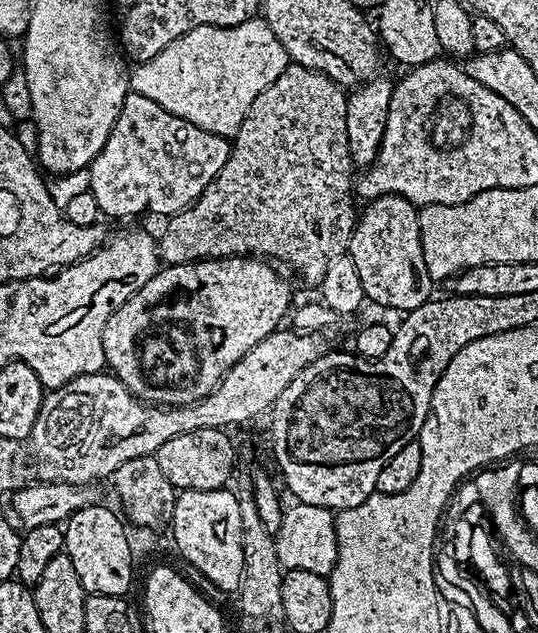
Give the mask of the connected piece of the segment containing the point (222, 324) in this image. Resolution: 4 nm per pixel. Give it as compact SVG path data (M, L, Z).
M220 255L214 256L211 263L165 265L158 268L157 274L147 283L143 283L143 287L139 291L135 291L135 295L131 299L127 299L127 303L111 315L107 327L103 327L103 351L105 352L108 372L120 379L123 387L127 387L127 391L134 393L140 401L147 405L158 404L162 407L168 407L171 405L190 405L196 401L202 401L205 394L210 393L213 388L220 385L221 380L225 378L225 373L231 371L231 367L235 367L235 363L239 363L243 359L243 355L247 355L247 351L251 351L251 347L255 343L259 343L262 337L277 332L279 323L281 323L277 321L284 319L285 312L287 312L286 317L290 312L287 305L289 285L272 268L276 269L265 259L258 260L258 258L250 256L223 257Z

